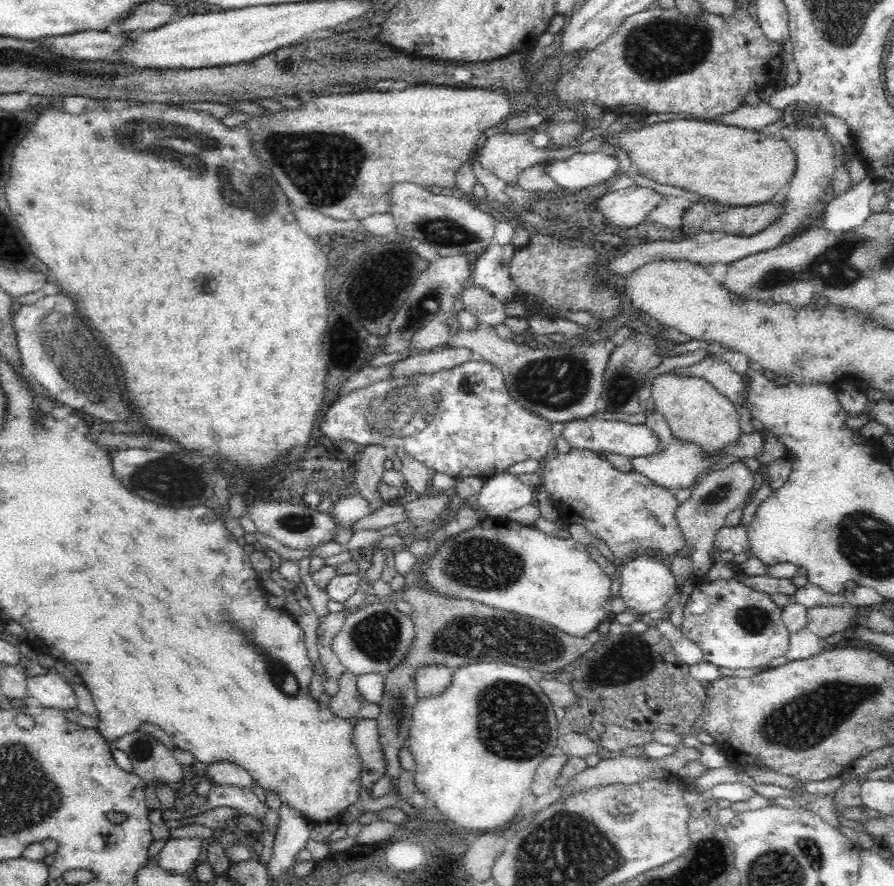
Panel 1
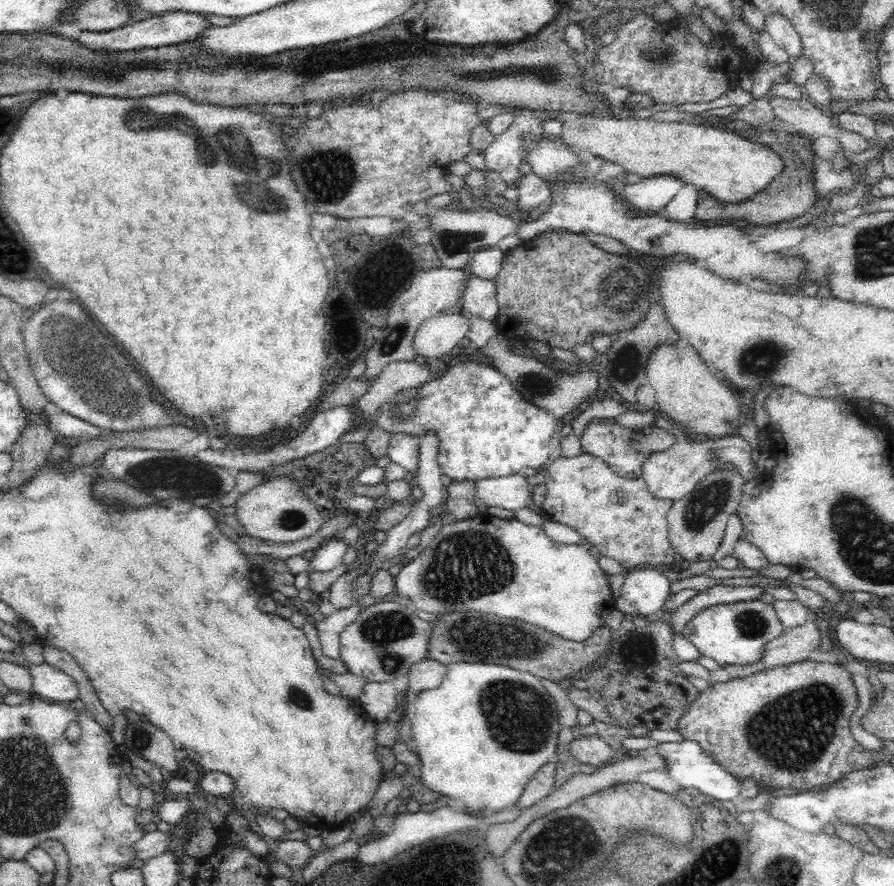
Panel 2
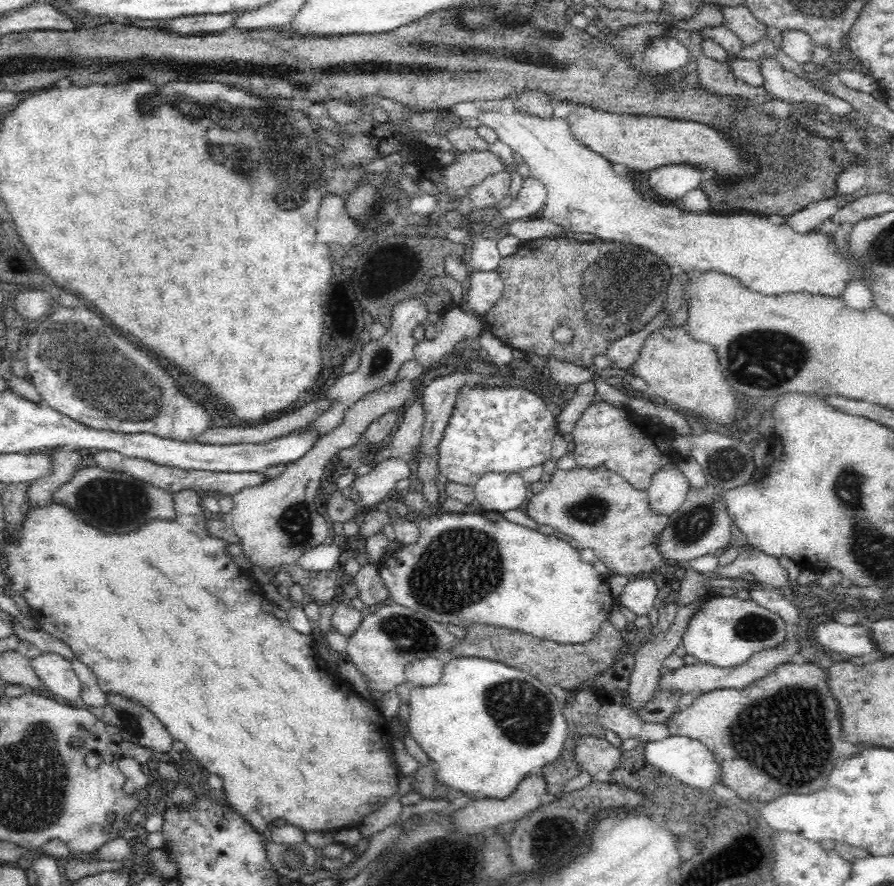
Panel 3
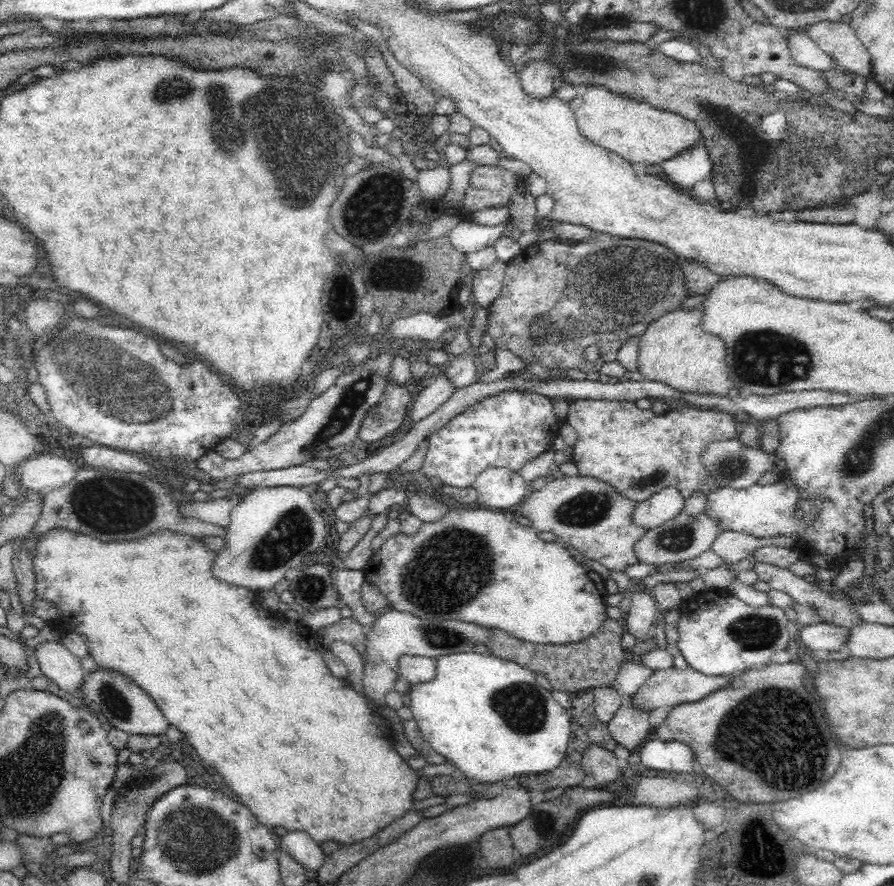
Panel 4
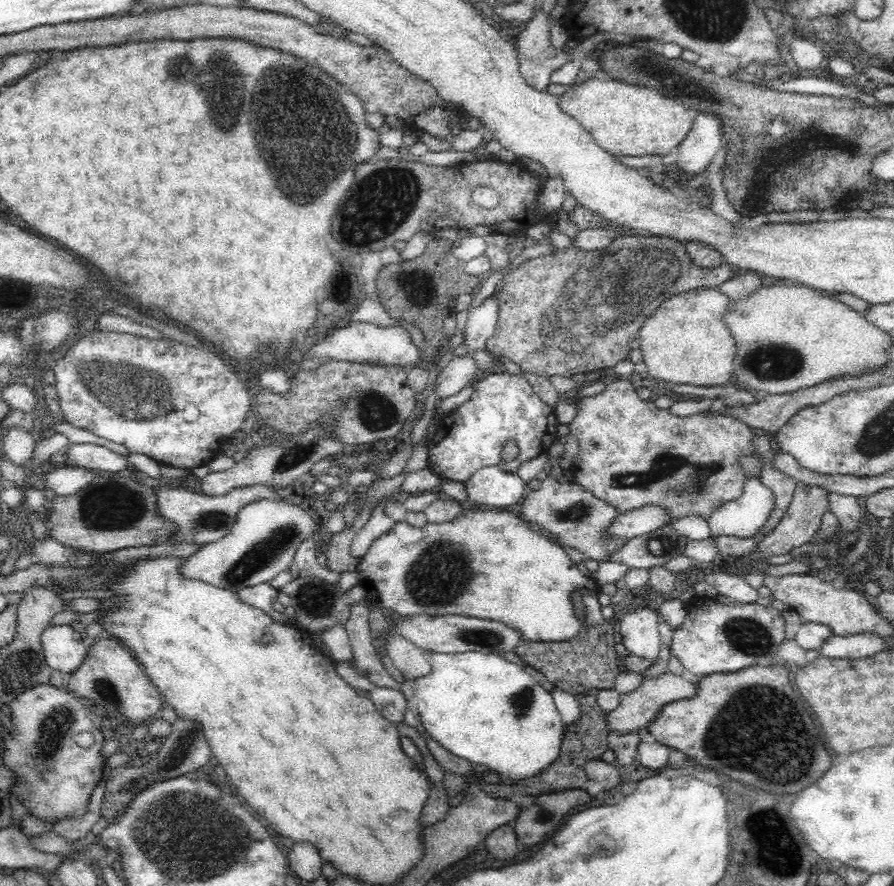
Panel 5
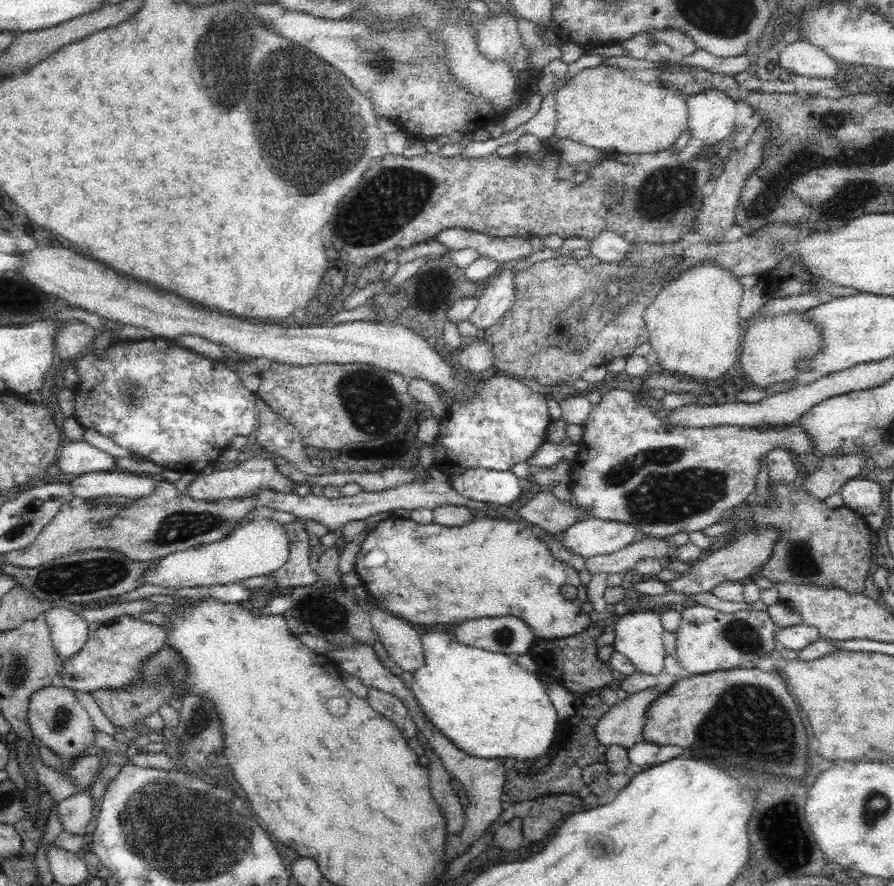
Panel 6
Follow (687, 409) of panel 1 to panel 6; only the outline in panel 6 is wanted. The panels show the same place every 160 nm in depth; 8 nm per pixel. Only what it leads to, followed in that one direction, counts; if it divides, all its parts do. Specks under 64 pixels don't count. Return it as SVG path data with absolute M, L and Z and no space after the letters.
M703 263L698 268L690 268L688 272L679 275L674 281L666 284L656 298L650 302L643 314L644 326L649 331L649 343L658 354L660 366L670 372L686 374L686 377L706 378L714 382L716 376L722 376L732 364L739 360L738 346L740 346L739 306L742 302L744 287L740 277L731 275L714 263Z

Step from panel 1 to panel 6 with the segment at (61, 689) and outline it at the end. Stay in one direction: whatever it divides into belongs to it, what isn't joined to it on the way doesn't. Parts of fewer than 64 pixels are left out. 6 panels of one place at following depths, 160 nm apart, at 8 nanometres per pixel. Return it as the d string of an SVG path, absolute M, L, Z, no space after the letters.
M46 607L44 614L54 651L63 659L76 655L87 644L90 623L78 613L64 607Z

